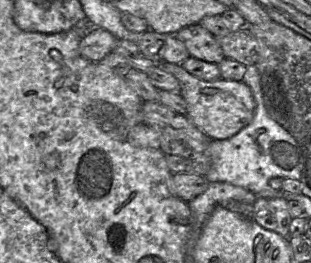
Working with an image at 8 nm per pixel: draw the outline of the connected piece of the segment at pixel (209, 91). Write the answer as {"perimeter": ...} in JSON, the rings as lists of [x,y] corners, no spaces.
{"perimeter":[[[160,62],[162,69],[180,82],[180,94],[187,103],[187,117],[212,140],[229,139],[253,119],[256,102],[251,89],[242,81],[204,81],[188,73],[180,64]]]}

